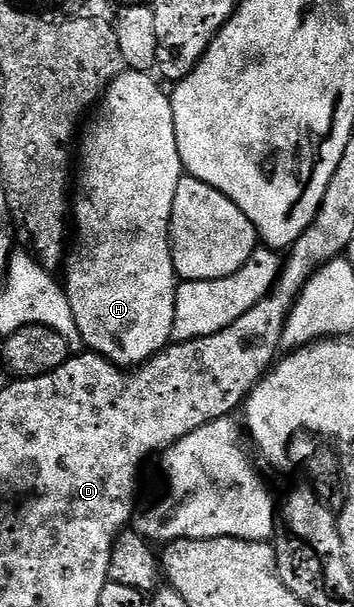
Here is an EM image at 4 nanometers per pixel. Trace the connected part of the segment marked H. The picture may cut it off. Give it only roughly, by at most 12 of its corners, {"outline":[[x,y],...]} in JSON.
{"outline":[[126,69],[80,135],[65,295],[85,350],[170,345],[173,103]]}

